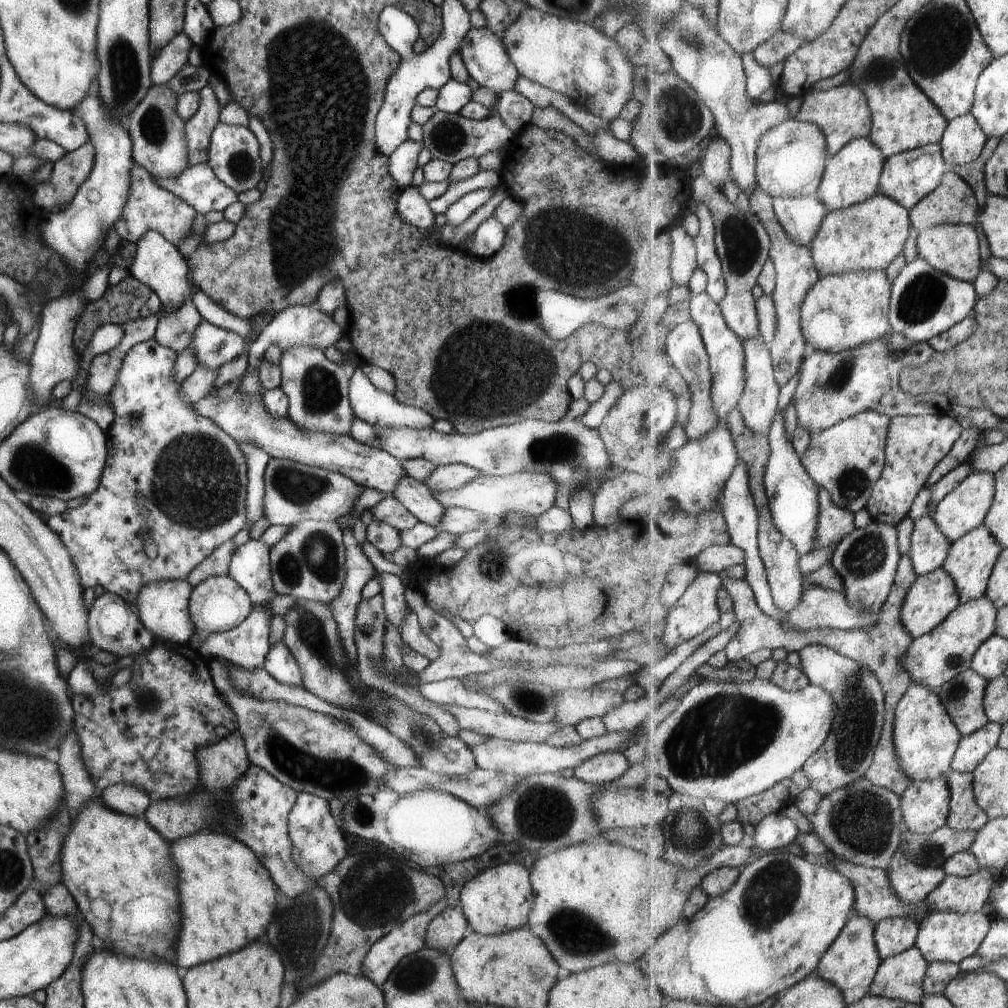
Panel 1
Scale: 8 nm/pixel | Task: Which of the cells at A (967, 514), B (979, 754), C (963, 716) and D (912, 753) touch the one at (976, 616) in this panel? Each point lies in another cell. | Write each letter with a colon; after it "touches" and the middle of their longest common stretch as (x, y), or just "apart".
A: apart
B: apart
C: touches (954, 678)
D: touches (924, 685)

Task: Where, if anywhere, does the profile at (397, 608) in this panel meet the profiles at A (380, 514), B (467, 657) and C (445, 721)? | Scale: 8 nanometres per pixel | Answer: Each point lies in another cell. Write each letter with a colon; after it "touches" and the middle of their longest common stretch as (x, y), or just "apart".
A: apart
B: touches (403, 597)
C: touches (382, 606)

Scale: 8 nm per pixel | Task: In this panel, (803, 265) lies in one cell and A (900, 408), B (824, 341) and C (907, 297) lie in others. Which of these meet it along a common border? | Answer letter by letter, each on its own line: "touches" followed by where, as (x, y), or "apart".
A: touches (803, 359)
B: touches (801, 314)
C: apart

